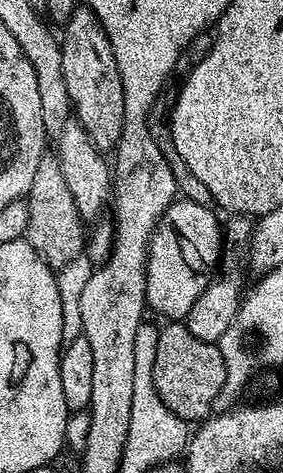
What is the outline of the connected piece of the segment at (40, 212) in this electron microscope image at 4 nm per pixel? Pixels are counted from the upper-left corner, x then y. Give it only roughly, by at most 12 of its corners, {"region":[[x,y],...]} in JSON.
{"region":[[44,157],[26,196],[26,240],[52,269],[85,251],[84,220]]}

